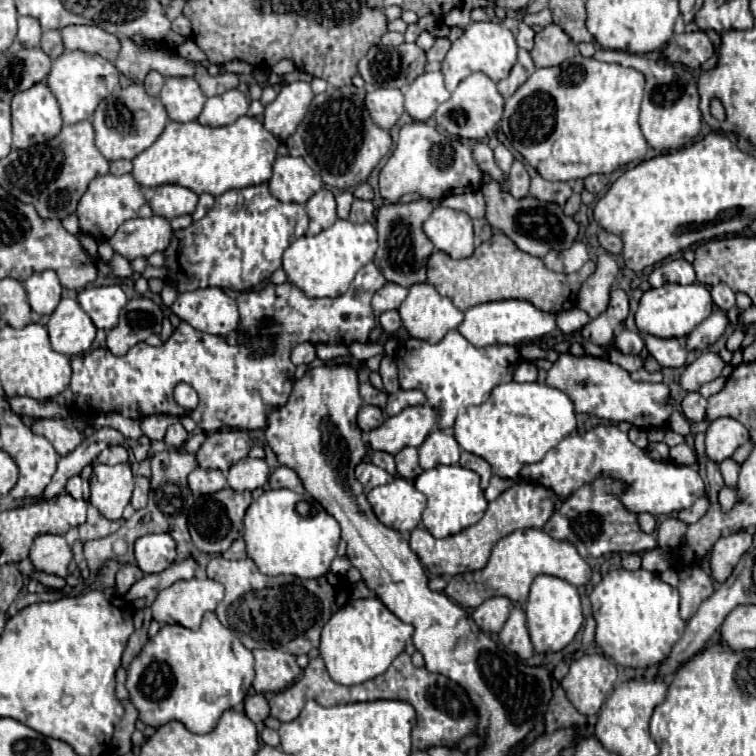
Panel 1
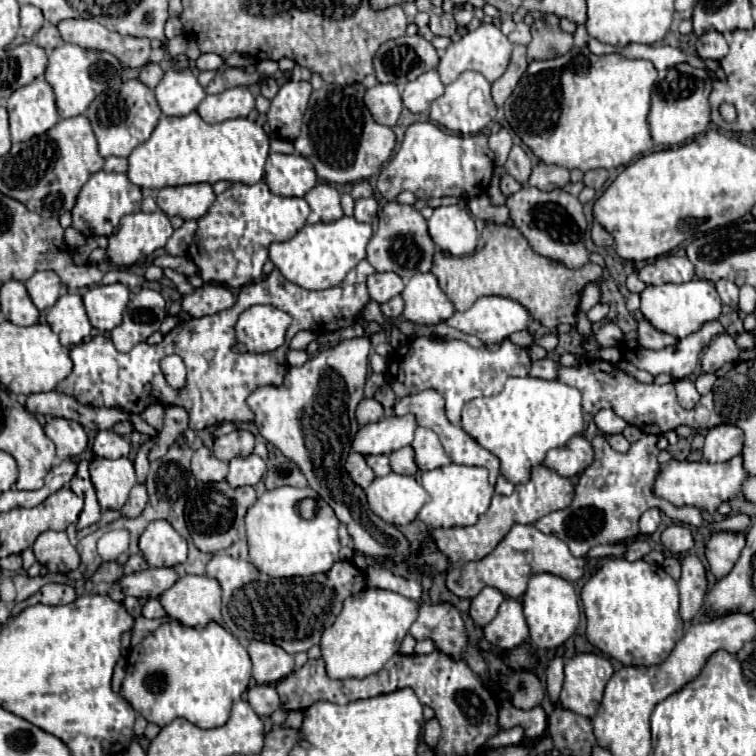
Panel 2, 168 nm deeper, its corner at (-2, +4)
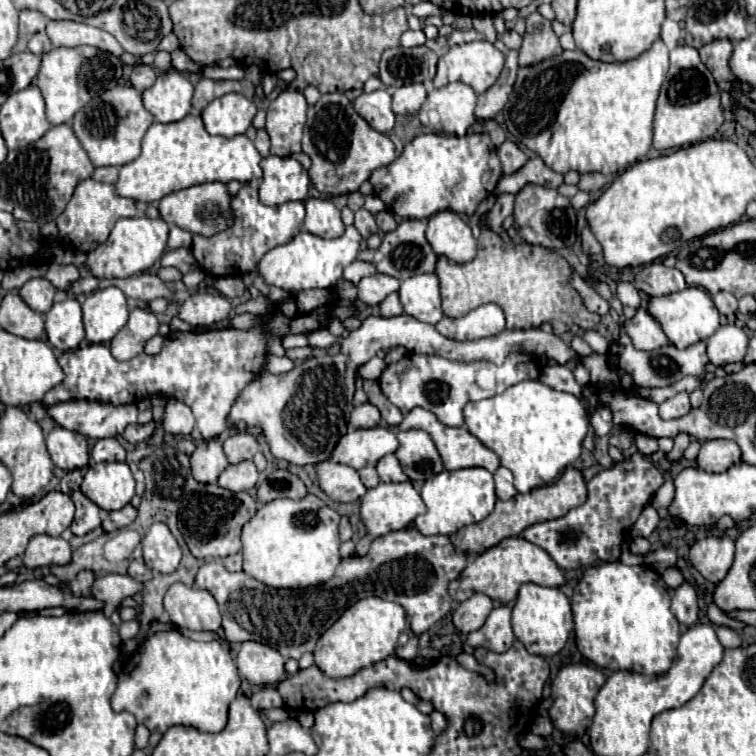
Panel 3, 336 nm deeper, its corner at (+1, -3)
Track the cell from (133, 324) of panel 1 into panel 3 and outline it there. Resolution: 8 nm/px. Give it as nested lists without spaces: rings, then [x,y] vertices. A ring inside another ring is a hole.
[[[136,306],[130,312],[128,326],[124,326],[124,330],[120,330],[120,334],[116,334],[116,338],[112,338],[110,342],[112,356],[116,360],[134,358],[144,350],[144,344],[158,334],[158,328],[160,324],[156,314],[150,312],[146,306]]]

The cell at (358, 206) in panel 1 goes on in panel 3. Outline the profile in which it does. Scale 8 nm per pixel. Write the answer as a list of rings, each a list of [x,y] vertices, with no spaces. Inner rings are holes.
[[[360,208],[360,210],[356,212],[354,226],[358,228],[358,232],[360,232],[364,238],[368,238],[370,234],[378,232],[378,226],[376,226],[376,222],[374,222],[374,214],[368,212],[366,208]]]

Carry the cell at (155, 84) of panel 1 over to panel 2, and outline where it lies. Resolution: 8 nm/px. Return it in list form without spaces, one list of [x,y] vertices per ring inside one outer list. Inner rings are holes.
[[[147,63],[139,71],[139,81],[145,83],[149,89],[155,89],[161,77],[163,77],[163,71],[161,71],[161,67],[157,63]]]

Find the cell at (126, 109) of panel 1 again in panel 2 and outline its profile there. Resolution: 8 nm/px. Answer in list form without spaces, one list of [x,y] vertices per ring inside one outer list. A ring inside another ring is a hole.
[[[139,79],[123,81],[121,85],[115,85],[103,95],[97,95],[93,103],[87,107],[87,119],[91,123],[91,129],[99,143],[99,155],[101,157],[129,157],[129,153],[143,141],[147,141],[161,117],[159,105],[155,103],[153,91],[139,83]]]

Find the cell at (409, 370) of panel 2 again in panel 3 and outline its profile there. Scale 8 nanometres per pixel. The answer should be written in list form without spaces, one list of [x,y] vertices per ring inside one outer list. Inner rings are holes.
[[[406,354],[402,360],[386,366],[382,376],[378,378],[378,384],[388,396],[388,400],[396,408],[400,408],[402,414],[412,410],[414,406],[422,406],[434,412],[442,424],[462,426],[462,410],[468,402],[500,394],[508,386],[518,384],[522,380],[536,380],[538,374],[540,368],[528,354],[508,354],[504,364],[500,366],[492,362],[452,362],[440,356]]]

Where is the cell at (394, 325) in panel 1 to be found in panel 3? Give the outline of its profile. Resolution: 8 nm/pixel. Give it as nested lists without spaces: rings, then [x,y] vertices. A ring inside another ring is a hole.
[[[396,292],[386,296],[384,302],[380,302],[380,316],[392,318],[392,316],[400,316],[400,314],[402,314],[402,304],[400,304]]]

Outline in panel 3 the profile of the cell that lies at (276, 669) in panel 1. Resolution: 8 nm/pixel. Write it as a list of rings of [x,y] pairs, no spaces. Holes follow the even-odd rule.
[[[242,642],[238,656],[238,670],[252,686],[272,686],[286,674],[284,658],[260,642]]]

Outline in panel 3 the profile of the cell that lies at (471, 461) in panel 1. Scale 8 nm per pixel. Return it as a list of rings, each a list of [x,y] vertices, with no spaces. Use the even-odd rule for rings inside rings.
[[[416,406],[416,410],[410,410],[404,420],[400,422],[398,430],[424,430],[430,434],[430,438],[434,440],[440,456],[442,456],[442,462],[444,462],[444,468],[446,470],[460,470],[460,468],[486,468],[488,472],[496,472],[500,468],[500,460],[498,456],[488,450],[478,438],[474,438],[466,426],[460,426],[460,428],[448,428],[444,426],[430,410],[424,410],[420,406]]]

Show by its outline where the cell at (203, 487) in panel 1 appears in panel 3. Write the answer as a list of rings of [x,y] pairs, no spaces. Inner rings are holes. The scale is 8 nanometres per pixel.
[[[208,440],[196,446],[194,454],[190,456],[190,464],[192,464],[192,476],[198,482],[214,484],[220,472],[228,466],[228,460],[222,452],[222,444],[218,444],[216,440]]]

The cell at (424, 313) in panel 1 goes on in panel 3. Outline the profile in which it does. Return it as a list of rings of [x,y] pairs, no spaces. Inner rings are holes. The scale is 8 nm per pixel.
[[[416,274],[408,280],[402,280],[398,294],[408,316],[414,316],[426,324],[436,324],[444,318],[436,274]]]

